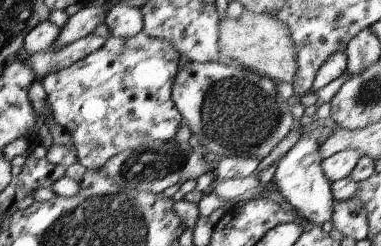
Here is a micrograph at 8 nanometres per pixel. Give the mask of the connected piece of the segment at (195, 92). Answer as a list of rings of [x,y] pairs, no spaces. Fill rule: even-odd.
[[[191,62],[186,68],[178,70],[171,89],[171,102],[179,113],[180,121],[187,126],[193,137],[197,136],[199,145],[220,158],[246,156],[262,160],[293,125],[290,111],[292,101],[277,94],[276,83],[237,64],[229,66],[217,62]]]

